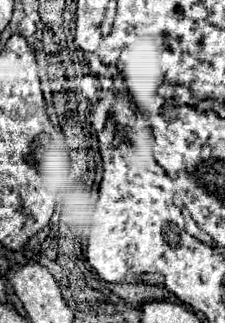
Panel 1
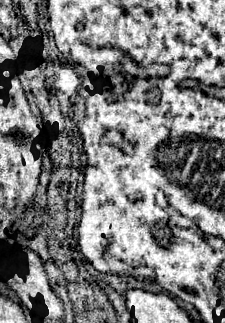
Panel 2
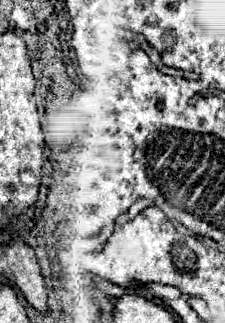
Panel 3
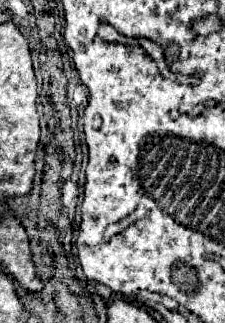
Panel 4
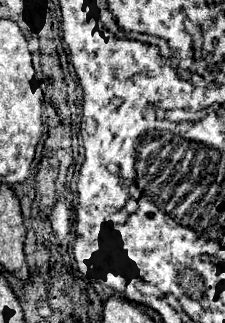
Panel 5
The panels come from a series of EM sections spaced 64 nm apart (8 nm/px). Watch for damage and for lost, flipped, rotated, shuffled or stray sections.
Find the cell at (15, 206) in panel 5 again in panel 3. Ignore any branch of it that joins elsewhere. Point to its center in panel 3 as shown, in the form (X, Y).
(18, 263)

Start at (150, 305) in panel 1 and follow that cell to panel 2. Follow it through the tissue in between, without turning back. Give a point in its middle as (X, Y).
(162, 322)

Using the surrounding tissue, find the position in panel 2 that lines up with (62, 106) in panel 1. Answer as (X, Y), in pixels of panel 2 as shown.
(43, 98)

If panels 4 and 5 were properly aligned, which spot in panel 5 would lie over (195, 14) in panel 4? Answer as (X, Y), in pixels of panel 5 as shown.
(197, 17)

